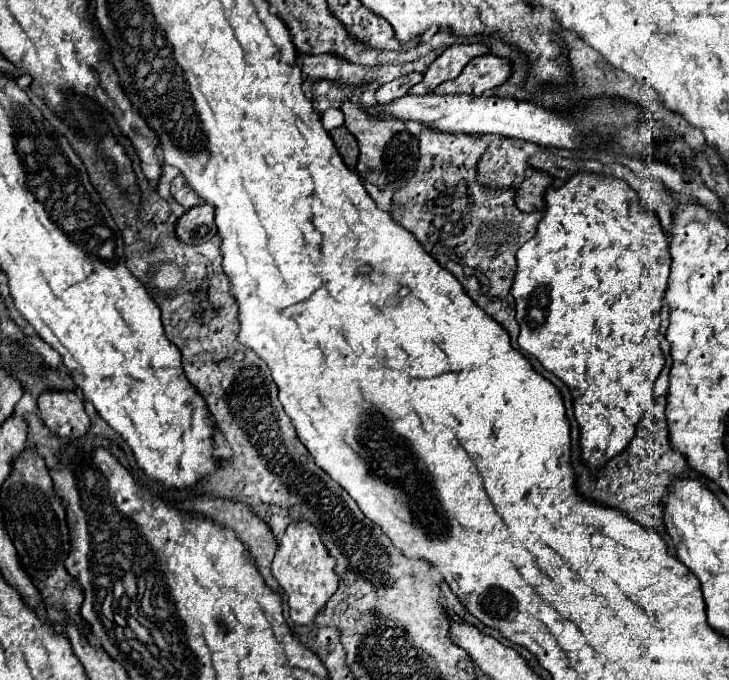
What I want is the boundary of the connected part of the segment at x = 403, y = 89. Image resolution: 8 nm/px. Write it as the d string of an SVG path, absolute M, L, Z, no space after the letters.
M409 73L409 75L405 75L405 77L393 79L393 81L385 83L385 85L381 85L381 87L375 91L375 99L377 99L377 103L395 101L395 99L407 95L409 89L411 89L413 85L417 85L421 79L423 79L421 73Z

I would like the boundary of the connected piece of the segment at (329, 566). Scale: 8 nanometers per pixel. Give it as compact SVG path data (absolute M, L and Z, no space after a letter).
M307 521L291 523L279 543L271 571L289 599L291 619L295 625L311 625L315 621L315 615L327 605L331 595L337 591L339 579L333 569L335 559L327 553L319 531Z

